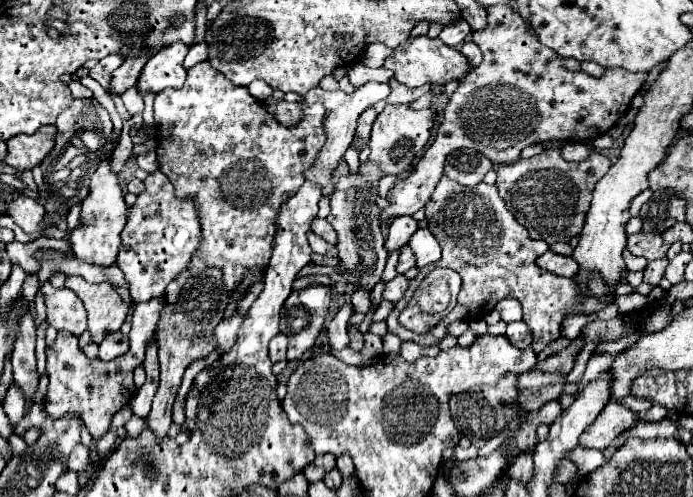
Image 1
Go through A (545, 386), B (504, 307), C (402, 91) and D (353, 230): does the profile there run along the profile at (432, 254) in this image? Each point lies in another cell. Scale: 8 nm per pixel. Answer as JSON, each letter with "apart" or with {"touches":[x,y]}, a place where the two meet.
{"A":"apart","B":"apart","C":"apart","D":"apart"}

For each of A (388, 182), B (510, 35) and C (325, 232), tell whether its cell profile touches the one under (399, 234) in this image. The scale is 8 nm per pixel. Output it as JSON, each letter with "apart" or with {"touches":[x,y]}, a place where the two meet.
{"A":"apart","B":{"touches":[400,216]},"C":"apart"}

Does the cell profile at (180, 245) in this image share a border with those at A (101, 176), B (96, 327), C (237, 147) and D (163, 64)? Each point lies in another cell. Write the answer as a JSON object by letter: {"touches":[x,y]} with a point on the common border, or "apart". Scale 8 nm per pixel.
{"A":{"touches":[120,235]},"B":{"touches":[129,295]},"C":{"touches":[200,221]},"D":"apart"}

